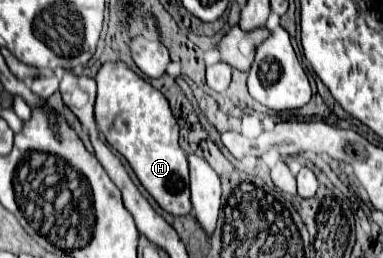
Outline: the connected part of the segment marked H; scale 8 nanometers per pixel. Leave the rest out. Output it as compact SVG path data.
M123 61L105 63L95 75L97 101L95 119L107 143L117 149L133 167L141 185L171 215L191 213L189 201L189 165L179 147L179 125L163 93L151 87Z

